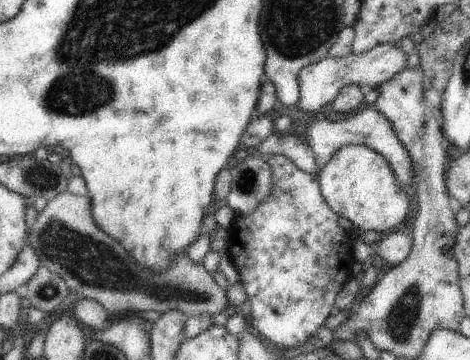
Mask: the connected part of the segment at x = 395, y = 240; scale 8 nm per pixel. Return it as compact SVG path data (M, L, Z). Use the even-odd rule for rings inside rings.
M393 231L382 235L382 240L373 243L363 243L358 238L351 239L353 257L356 262L366 262L366 258L372 262L373 256L384 258L387 263L393 265L400 264L410 252L413 245L413 236L406 236L404 232Z

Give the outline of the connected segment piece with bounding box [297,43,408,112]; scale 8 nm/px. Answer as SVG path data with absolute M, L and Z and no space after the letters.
M394 43L371 45L365 53L350 53L347 57L324 57L320 62L305 66L298 75L299 99L297 106L304 112L319 112L319 109L332 103L344 85L361 84L364 91L375 89L379 84L390 80L407 66L408 55L402 47Z

